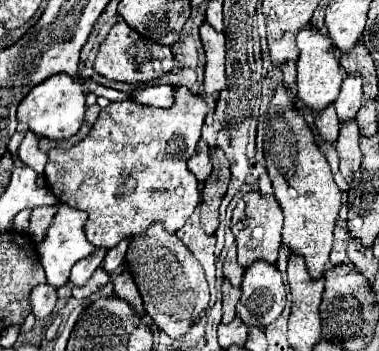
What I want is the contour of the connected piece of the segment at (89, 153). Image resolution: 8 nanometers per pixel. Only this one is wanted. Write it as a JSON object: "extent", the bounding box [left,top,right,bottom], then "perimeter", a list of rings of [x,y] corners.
{"extent":[46,86,208,248],"perimeter":[[[186,86],[176,88],[176,100],[170,108],[140,106],[132,100],[112,102],[102,108],[90,134],[68,150],[50,150],[46,164],[46,182],[52,194],[68,206],[88,214],[86,236],[94,246],[114,248],[120,240],[142,234],[150,224],[162,222],[168,232],[178,232],[200,202],[198,180],[186,168],[188,158],[194,154],[200,140],[200,130],[208,114],[208,104]]]}

